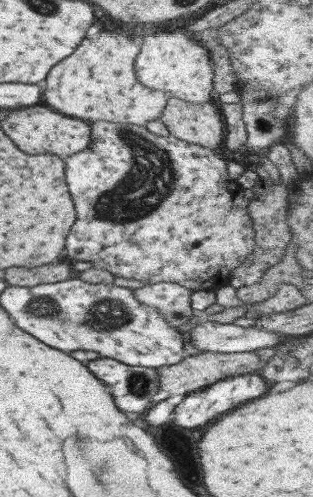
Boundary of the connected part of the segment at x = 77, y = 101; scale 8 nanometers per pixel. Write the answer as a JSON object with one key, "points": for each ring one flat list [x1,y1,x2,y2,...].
{"points":[[103,31,97,41,83,39,81,45,53,65,45,77,47,85,41,95,41,103,61,115,81,119,87,123,111,121,145,126,148,121,158,119,166,104,167,95,154,89,145,89,135,81,133,57,139,47,125,35]]}

